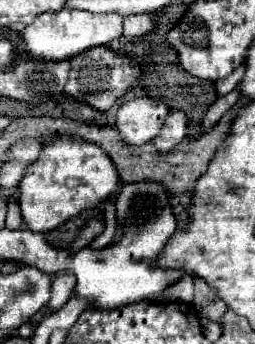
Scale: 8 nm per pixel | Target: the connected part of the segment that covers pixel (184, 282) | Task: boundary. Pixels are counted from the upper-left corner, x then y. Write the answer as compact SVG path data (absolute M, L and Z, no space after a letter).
M181 275L177 279L177 283L173 283L171 287L167 287L161 297L165 297L167 301L185 301L185 303L193 303L193 279L189 275Z

